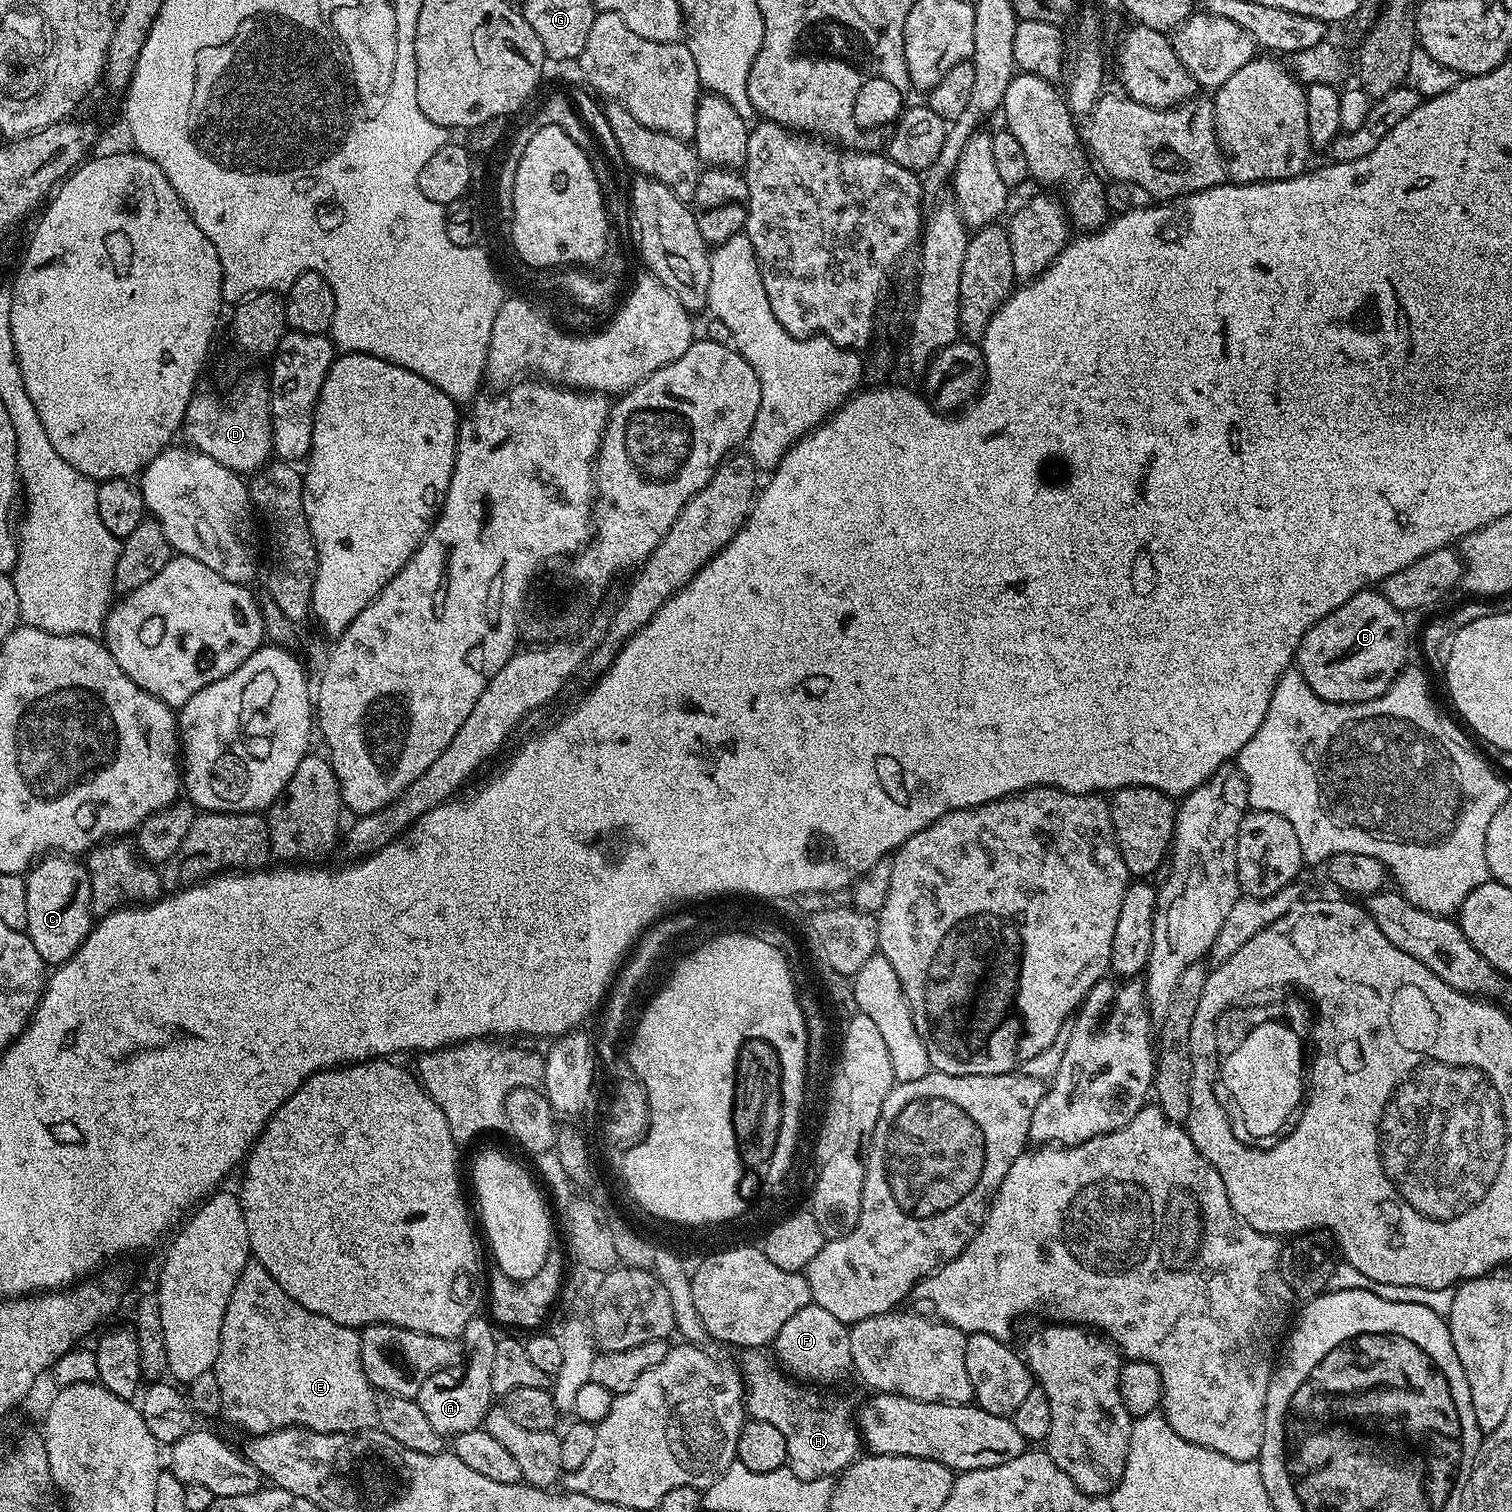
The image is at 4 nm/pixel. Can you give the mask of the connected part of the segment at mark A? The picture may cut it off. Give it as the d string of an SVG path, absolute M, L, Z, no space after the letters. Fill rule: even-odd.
M477 1314L470 1322L466 1322L466 1330L462 1343L466 1349L462 1363L455 1368L444 1368L436 1372L418 1390L414 1397L416 1405L426 1414L426 1422L438 1430L445 1438L455 1438L458 1434L466 1434L466 1430L474 1430L485 1423L488 1407L494 1403L490 1390L490 1370L494 1367L494 1346L498 1332L491 1319Z

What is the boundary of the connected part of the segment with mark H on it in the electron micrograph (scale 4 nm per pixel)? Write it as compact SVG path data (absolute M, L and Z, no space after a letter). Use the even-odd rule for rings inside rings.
M750 1348L739 1353L738 1368L744 1381L747 1415L754 1420L770 1422L770 1426L774 1426L780 1431L782 1438L786 1438L787 1467L791 1468L794 1474L798 1474L798 1478L816 1480L819 1476L835 1477L857 1459L861 1451L859 1448L862 1448L862 1437L854 1419L854 1404L852 1408L850 1401L843 1400L840 1396L831 1396L828 1390L789 1378L772 1360L773 1365L768 1361L766 1353L767 1351L759 1348Z

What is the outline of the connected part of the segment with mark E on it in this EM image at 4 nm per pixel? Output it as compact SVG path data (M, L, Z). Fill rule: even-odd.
M249 1262L247 1266L242 1270L242 1274L238 1278L238 1282L234 1286L234 1294L230 1294L230 1306L226 1306L226 1318L222 1318L222 1338L220 1339L220 1345L218 1346L218 1358L216 1359L216 1367L214 1369L217 1380L219 1393L221 1395L221 1408L219 1415L225 1417L236 1428L241 1428L244 1434L251 1434L254 1436L260 1436L263 1432L273 1432L279 1428L309 1428L315 1432L366 1432L377 1427L376 1422L376 1393L377 1389L373 1388L372 1383L366 1378L366 1370L362 1370L362 1354L360 1353L360 1333L357 1329L347 1328L342 1326L338 1322L330 1322L330 1318L326 1318L322 1314L314 1314L314 1310L306 1310L306 1306L302 1306L298 1302L294 1302L294 1298L290 1298L290 1294L286 1294L282 1290L282 1286L278 1286L278 1282L274 1282L272 1275L266 1271L261 1264L255 1262Z

